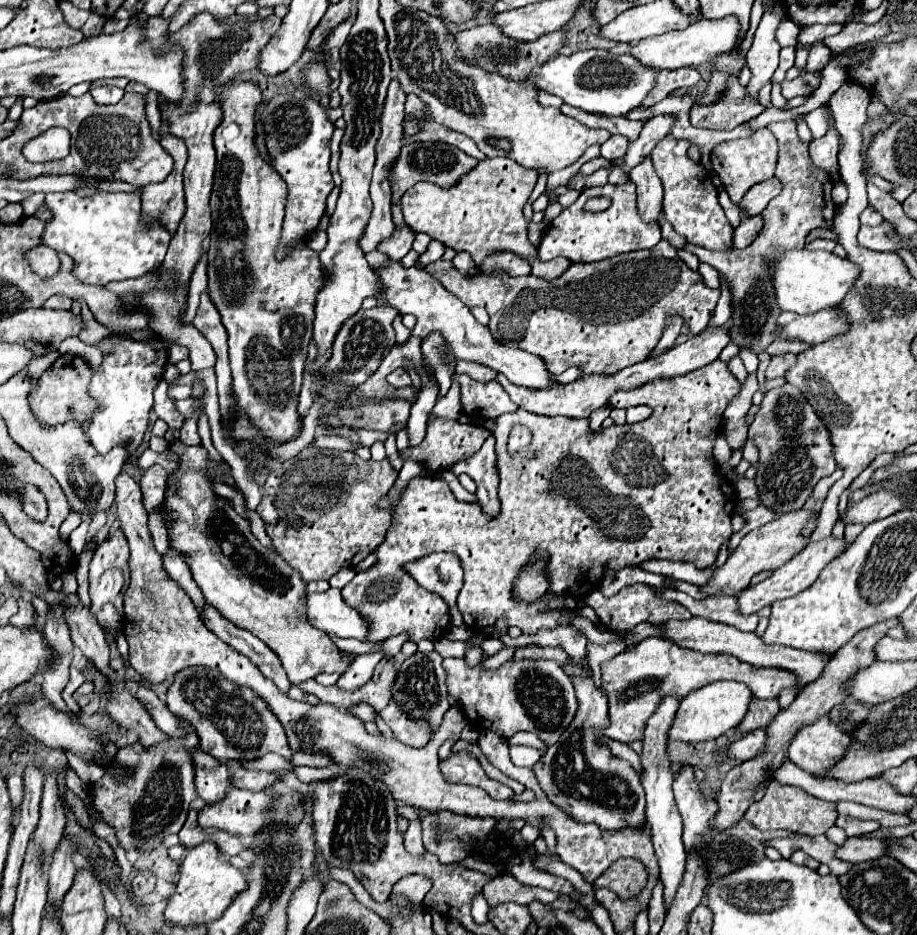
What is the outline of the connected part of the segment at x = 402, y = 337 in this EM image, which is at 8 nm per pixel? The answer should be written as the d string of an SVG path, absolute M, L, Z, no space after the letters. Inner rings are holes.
M399 316L399 318L395 318L395 322L393 322L393 328L395 328L395 332L397 332L397 346L405 344L405 342L411 338L411 330L407 330L407 328L403 326L403 322L401 322L401 316Z

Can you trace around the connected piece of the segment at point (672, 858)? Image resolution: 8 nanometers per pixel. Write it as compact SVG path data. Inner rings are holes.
M667 694L665 700L659 702L657 710L651 714L651 718L645 724L645 732L643 732L643 750L641 750L641 784L645 790L645 798L647 798L647 824L651 828L651 842L655 846L655 854L659 858L659 866L661 866L661 880L665 884L665 904L667 908L673 902L675 890L681 882L683 870L685 870L685 846L681 842L681 832L683 832L683 824L681 824L681 816L675 808L675 800L673 800L673 770L671 770L671 760L667 756L667 734L669 728L673 724L675 712L679 710L681 700L675 694Z

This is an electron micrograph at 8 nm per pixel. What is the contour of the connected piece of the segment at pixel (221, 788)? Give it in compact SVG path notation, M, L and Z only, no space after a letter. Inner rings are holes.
M195 750L193 758L195 758L197 794L207 804L215 804L223 800L223 796L227 796L227 790L231 788L231 768L217 762L203 750Z

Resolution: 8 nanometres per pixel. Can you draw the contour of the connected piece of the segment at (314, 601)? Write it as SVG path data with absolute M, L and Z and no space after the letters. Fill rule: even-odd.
M329 588L327 592L313 592L305 596L305 608L307 618L311 626L333 632L341 638L357 638L363 640L367 636L367 620L363 620L361 614L357 614L353 608L349 608L343 600L337 588Z

